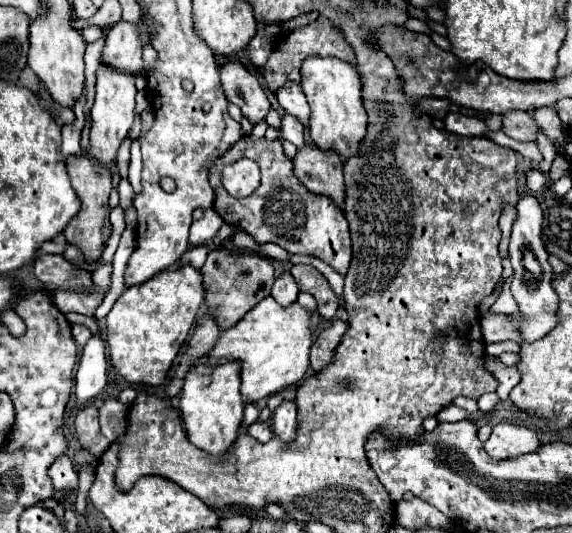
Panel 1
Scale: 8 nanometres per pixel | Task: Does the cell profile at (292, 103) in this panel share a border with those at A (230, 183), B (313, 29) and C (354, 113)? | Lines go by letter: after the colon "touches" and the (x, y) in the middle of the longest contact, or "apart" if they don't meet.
A: apart
B: touches (286, 84)
C: touches (307, 103)

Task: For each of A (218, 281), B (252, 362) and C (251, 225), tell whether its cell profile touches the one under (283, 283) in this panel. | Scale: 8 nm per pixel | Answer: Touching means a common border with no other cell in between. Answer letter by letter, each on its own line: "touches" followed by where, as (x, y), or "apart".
A: touches (271, 286)
B: touches (281, 305)
C: apart

